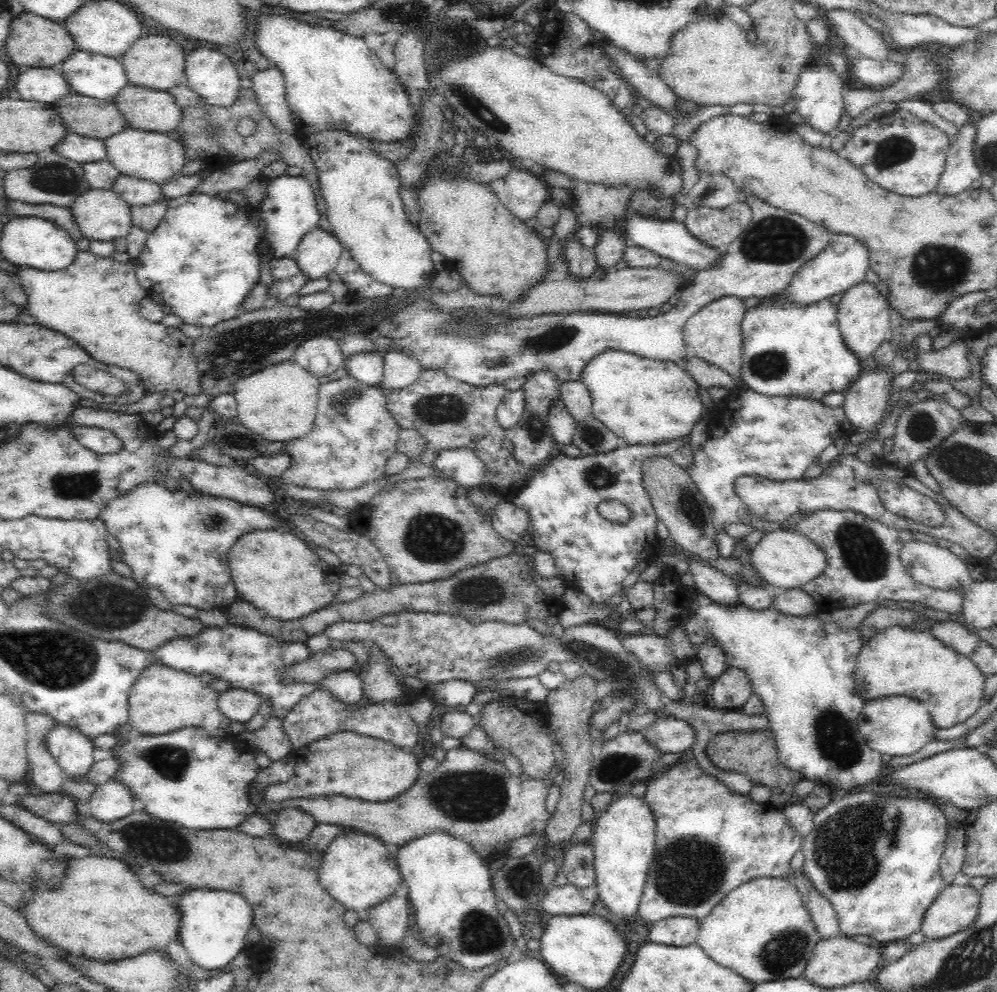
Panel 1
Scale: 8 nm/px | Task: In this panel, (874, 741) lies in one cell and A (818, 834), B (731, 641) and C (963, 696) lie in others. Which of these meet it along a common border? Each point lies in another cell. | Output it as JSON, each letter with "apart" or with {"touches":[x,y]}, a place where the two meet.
{"A":"apart","B":{"touches":[863,734]},"C":{"touches":[915,699]}}

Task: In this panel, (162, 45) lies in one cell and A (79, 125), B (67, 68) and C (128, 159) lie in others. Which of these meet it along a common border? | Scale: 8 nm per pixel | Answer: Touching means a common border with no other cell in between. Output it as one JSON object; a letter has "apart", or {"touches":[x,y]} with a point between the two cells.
{"A":"apart","B":{"touches":[124,70]},"C":"apart"}

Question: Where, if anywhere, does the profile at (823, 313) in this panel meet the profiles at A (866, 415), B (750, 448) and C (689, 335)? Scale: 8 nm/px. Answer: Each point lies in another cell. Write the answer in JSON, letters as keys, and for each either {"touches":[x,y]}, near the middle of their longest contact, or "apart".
{"A":{"touches":[853,381]},"B":{"touches":[781,395]},"C":{"touches":[742,349]}}

